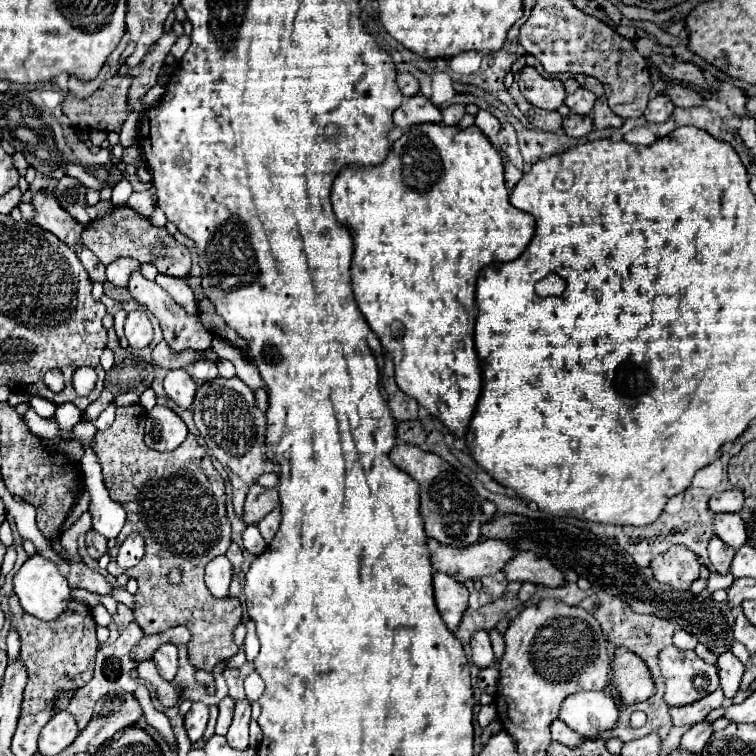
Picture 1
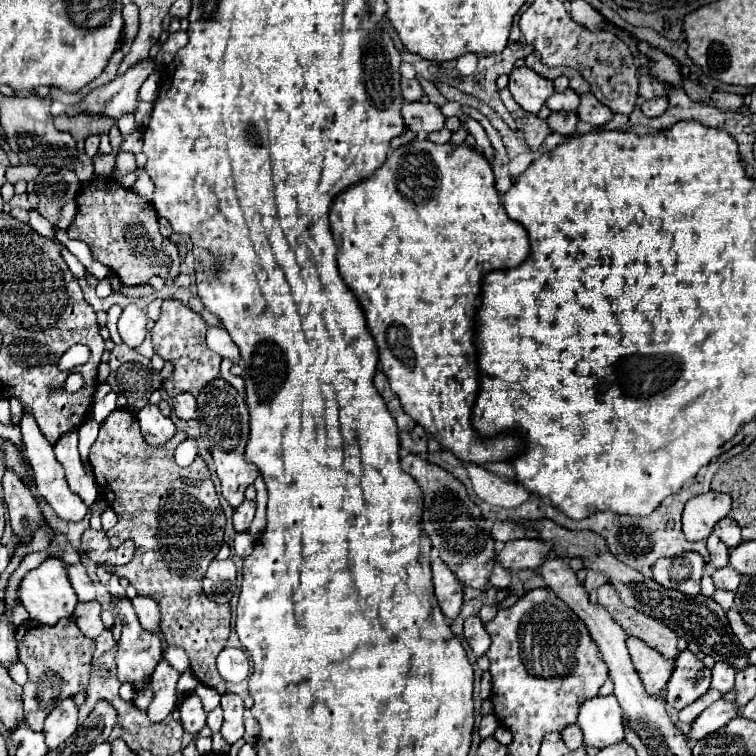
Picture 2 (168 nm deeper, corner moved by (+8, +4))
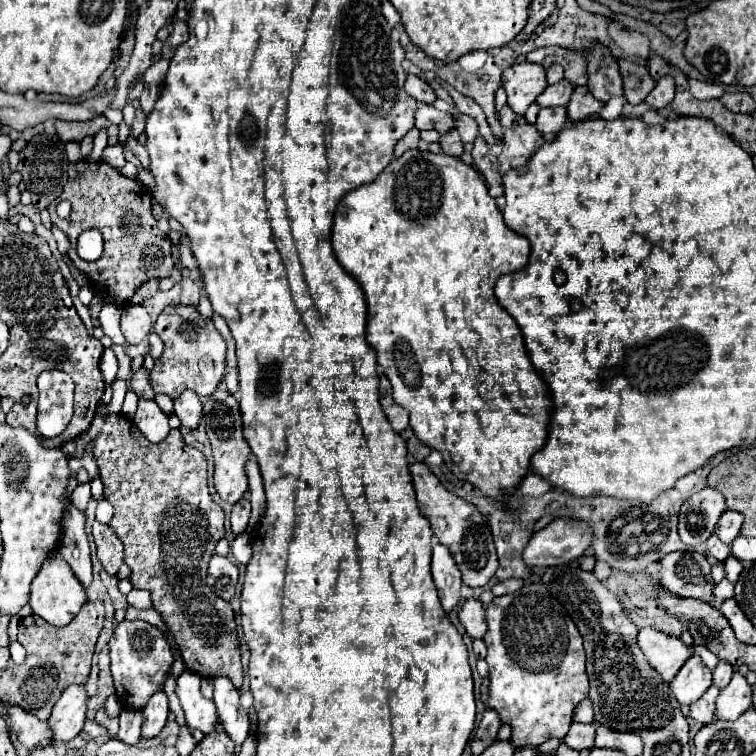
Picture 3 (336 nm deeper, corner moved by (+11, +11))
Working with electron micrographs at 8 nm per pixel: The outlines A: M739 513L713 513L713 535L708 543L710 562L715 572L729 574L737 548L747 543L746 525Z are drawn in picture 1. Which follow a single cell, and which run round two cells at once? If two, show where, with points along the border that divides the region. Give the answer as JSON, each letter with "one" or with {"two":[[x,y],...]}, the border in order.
{"A":{"two":[[713,535],[717,535],[725,543],[736,549]]}}

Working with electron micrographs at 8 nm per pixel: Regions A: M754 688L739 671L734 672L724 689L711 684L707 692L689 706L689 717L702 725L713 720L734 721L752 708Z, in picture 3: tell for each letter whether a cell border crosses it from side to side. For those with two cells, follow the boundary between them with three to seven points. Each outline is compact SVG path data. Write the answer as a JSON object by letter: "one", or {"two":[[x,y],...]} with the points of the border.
{"A":{"two":[[720,689],[715,699],[714,719]]}}

